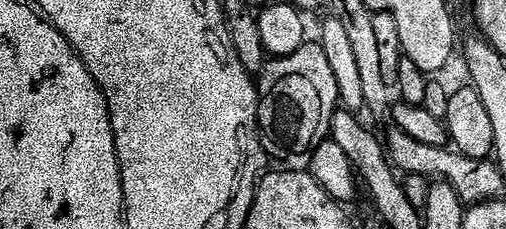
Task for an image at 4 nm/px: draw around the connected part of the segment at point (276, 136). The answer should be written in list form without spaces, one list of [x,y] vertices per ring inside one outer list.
[[[307,41],[296,53],[271,58],[256,86],[260,96],[258,125],[267,148],[294,147],[293,154],[302,157],[330,139],[332,117],[340,110],[340,100],[336,73],[332,73],[321,42]]]

